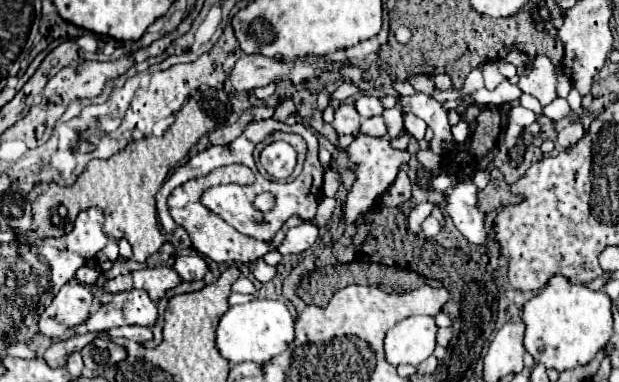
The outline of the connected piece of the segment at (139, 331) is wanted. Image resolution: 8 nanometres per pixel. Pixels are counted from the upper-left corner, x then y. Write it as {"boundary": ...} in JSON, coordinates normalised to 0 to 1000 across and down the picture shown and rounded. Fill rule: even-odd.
{"boundary":[[[194,853],[194,859],[181,859],[174,864],[174,880],[178,885],[187,885],[187,880],[200,880],[207,890],[216,890],[216,895],[239,895],[246,890],[246,864],[242,859],[233,859],[233,853]]]}

